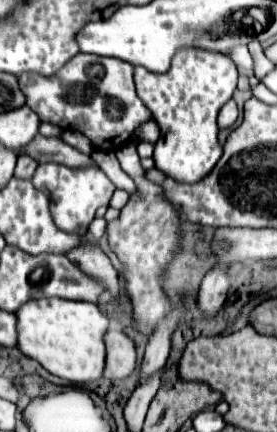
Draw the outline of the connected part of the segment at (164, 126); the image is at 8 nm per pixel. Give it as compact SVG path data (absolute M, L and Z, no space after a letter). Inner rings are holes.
M185 46L175 52L171 68L165 74L155 74L137 66L135 86L139 98L147 104L153 120L161 128L161 138L153 154L155 168L181 184L201 182L223 154L223 146L217 140L217 114L237 86L235 64L225 54Z

